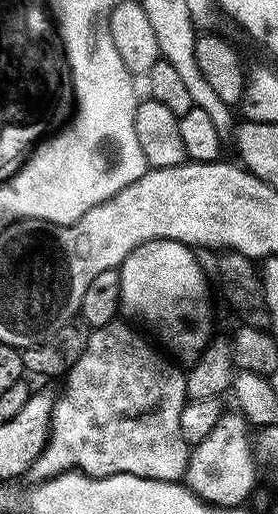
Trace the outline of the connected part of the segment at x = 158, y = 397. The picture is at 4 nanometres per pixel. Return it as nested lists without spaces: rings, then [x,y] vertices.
[[[122,319],[110,321],[87,336],[80,359],[76,359],[61,382],[62,393],[60,389],[54,398],[50,436],[28,470],[33,482],[46,481],[58,474],[73,471],[81,471],[90,477],[132,474],[161,481],[178,481],[185,476],[192,452],[180,427],[180,415],[188,400],[186,373],[180,371],[175,362],[170,363],[165,357],[167,354],[158,349],[150,346]]]

